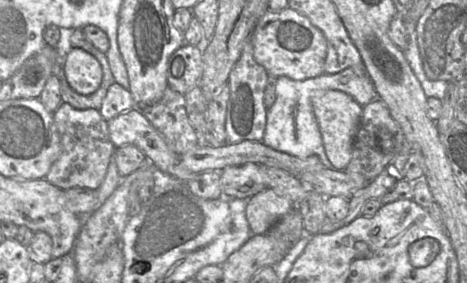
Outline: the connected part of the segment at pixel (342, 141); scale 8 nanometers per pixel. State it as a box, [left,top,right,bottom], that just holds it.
[311,90,363,170]

